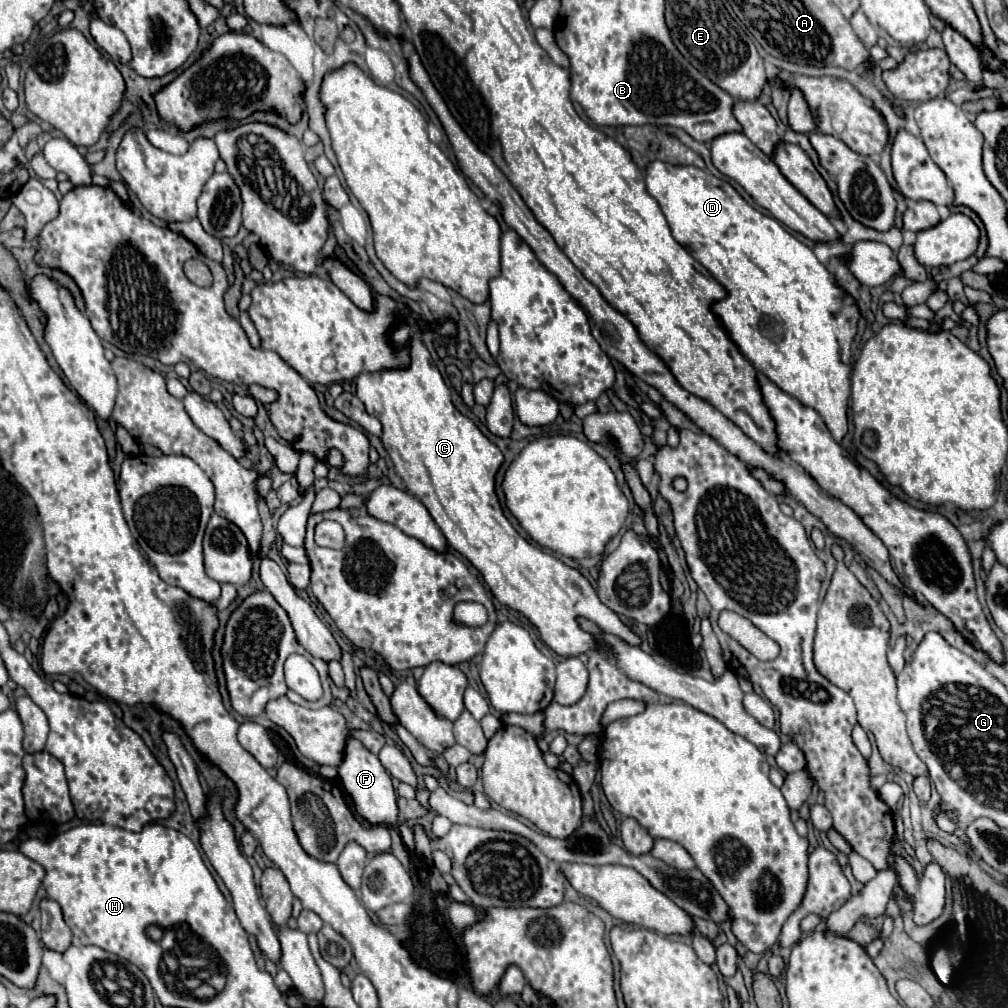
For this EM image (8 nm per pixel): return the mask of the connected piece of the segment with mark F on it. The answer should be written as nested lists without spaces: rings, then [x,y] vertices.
[[[348,740],[344,764],[340,764],[340,768],[338,768],[338,776],[342,780],[344,790],[350,794],[358,816],[362,816],[368,824],[372,824],[372,826],[378,826],[378,824],[394,826],[398,822],[400,808],[398,808],[398,802],[396,802],[392,778],[388,776],[386,768],[378,760],[378,756],[368,752],[358,740]]]

